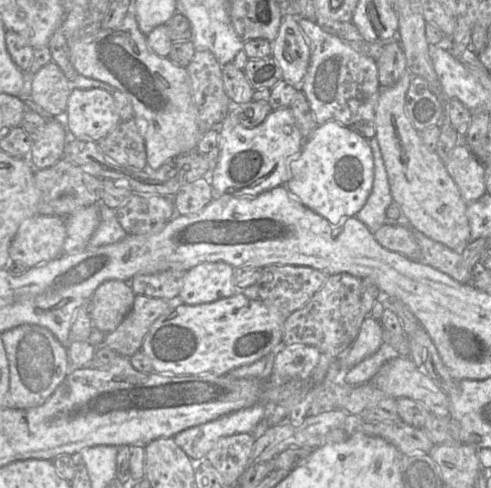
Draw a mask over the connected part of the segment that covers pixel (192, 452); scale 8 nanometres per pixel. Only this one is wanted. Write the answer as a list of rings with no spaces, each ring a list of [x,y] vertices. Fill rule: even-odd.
[[[257,403],[185,429],[173,438],[190,459],[202,460],[220,438],[239,433],[253,433],[264,420],[266,407],[264,403]]]

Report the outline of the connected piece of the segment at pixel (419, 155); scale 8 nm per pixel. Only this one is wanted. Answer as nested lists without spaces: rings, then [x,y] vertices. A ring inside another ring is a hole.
[[[406,73],[394,86],[382,88],[375,110],[375,137],[378,141],[393,202],[400,206],[407,224],[427,237],[444,244],[454,251],[460,251],[471,241],[470,226],[466,216],[468,204],[462,199],[460,191],[448,174],[444,162],[422,141],[419,131],[414,128],[405,111],[405,96],[411,82],[411,74]]]

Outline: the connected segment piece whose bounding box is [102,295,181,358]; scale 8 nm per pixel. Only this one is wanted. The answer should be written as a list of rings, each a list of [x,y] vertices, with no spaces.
[[[136,295],[131,311],[114,331],[105,334],[102,346],[110,348],[118,355],[131,357],[141,349],[154,321],[177,304],[181,304],[179,299],[165,300]]]

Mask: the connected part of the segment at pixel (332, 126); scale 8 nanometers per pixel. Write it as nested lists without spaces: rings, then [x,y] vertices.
[[[328,121],[305,139],[300,156],[290,163],[290,178],[284,185],[305,205],[336,224],[341,217],[355,217],[361,210],[371,193],[373,179],[374,160],[368,139],[338,122]]]

